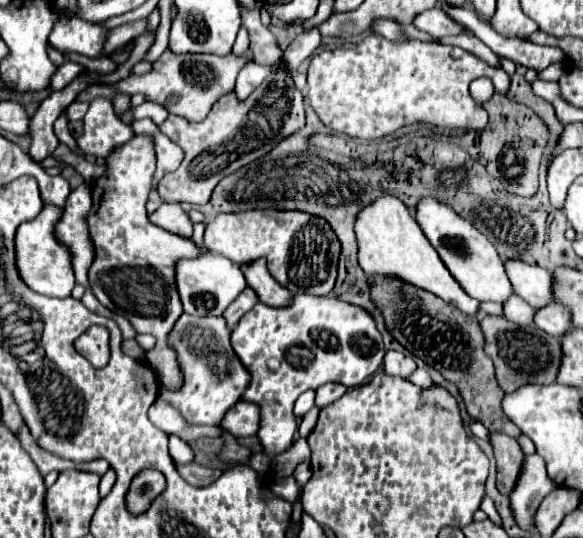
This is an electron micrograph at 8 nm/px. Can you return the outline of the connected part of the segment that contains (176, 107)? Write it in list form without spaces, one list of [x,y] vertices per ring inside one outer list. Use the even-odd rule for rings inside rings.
[[[167,48],[159,56],[159,60],[153,64],[151,72],[147,72],[143,76],[123,78],[121,82],[113,84],[113,88],[103,86],[103,84],[91,84],[77,94],[77,100],[89,102],[91,98],[97,98],[97,96],[111,98],[117,90],[125,92],[125,94],[141,92],[147,96],[147,100],[159,102],[169,112],[183,116],[183,118],[189,118],[191,122],[201,122],[207,118],[207,114],[209,114],[213,102],[217,102],[219,94],[227,94],[229,90],[235,88],[237,70],[241,70],[241,66],[245,62],[249,62],[249,56],[235,58],[233,54],[229,54],[229,58],[217,58],[217,56],[209,56],[209,54],[175,54]]]

